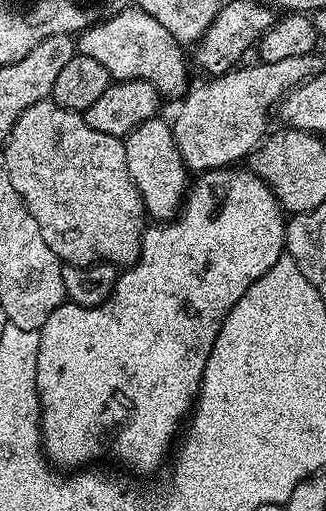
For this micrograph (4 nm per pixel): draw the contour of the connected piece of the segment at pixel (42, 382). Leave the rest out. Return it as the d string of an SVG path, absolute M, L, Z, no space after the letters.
M231 166L215 168L213 172L203 172L198 180L189 185L182 207L173 220L159 223L157 226L147 227L142 234L142 249L138 261L121 273L114 287L114 293L106 301L95 308L85 308L79 304L64 302L52 314L48 314L48 322L38 332L38 357L36 358L36 390L38 391L38 405L42 411L40 427L42 430L42 451L51 465L58 470L82 470L93 460L102 460L111 452L120 463L131 473L154 472L162 464L162 459L169 457L176 437L183 431L184 421L189 417L198 391L202 389L202 375L204 366L208 362L208 354L212 354L212 346L216 342L216 334L228 318L232 306L244 298L248 286L256 282L272 266L276 266L278 259L284 255L286 246L286 221L278 199L272 190L251 172L246 166Z

